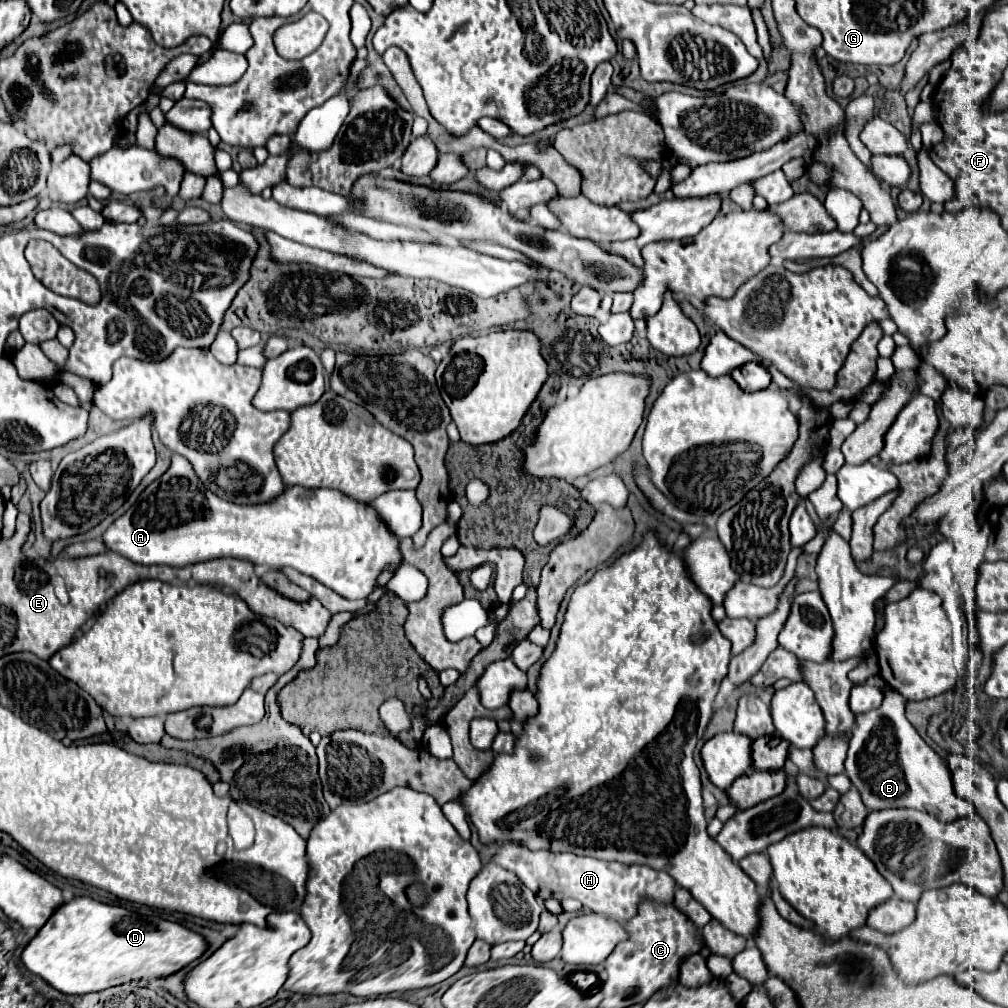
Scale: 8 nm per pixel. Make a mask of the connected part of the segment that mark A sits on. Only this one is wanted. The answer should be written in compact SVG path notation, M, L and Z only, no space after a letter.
M174 453L172 455L172 463L168 467L168 471L152 481L144 493L138 497L136 505L126 511L120 519L116 519L104 533L104 543L108 545L110 551L116 551L124 557L128 557L130 561L134 563L140 563L140 565L172 565L172 567L184 567L184 565L192 565L192 563L200 563L200 561L206 561L206 559L220 559L220 557L234 557L234 559L244 559L244 561L250 561L252 565L266 565L270 569L282 569L282 567L294 567L296 571L320 581L322 585L330 587L332 591L336 591L338 595L346 597L346 599L366 599L374 589L376 589L376 577L380 575L380 571L386 567L386 565L398 565L400 563L400 551L398 551L398 539L380 523L378 515L364 503L358 503L354 499L346 499L346 495L342 495L340 491L330 491L330 489L304 489L304 487L292 487L292 489L286 489L284 495L280 495L278 499L274 499L272 503L262 503L262 505L236 505L236 503L228 503L220 497L216 497L212 491L208 491L202 481L198 479L198 475L194 473L192 465L188 459L184 459L182 455Z

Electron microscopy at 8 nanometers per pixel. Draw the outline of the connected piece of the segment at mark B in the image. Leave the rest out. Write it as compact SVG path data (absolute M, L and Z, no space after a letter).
M880 711L858 715L844 767L870 811L916 809L942 823L950 823L975 812L970 801L954 793L944 759L924 743L906 715L884 715Z

